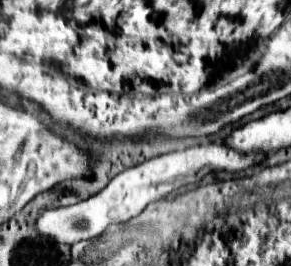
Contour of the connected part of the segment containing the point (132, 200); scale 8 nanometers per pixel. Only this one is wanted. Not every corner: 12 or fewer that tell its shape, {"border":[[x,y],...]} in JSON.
{"border":[[201,143],[143,161],[71,207],[43,211],[41,235],[73,243],[133,219],[215,171],[271,153]]}

